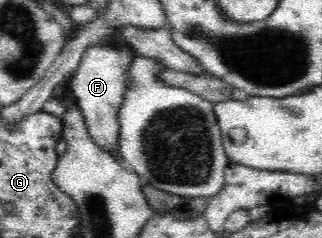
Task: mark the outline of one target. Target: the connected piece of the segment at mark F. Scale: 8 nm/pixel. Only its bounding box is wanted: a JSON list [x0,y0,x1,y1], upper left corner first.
[70,44,128,161]

